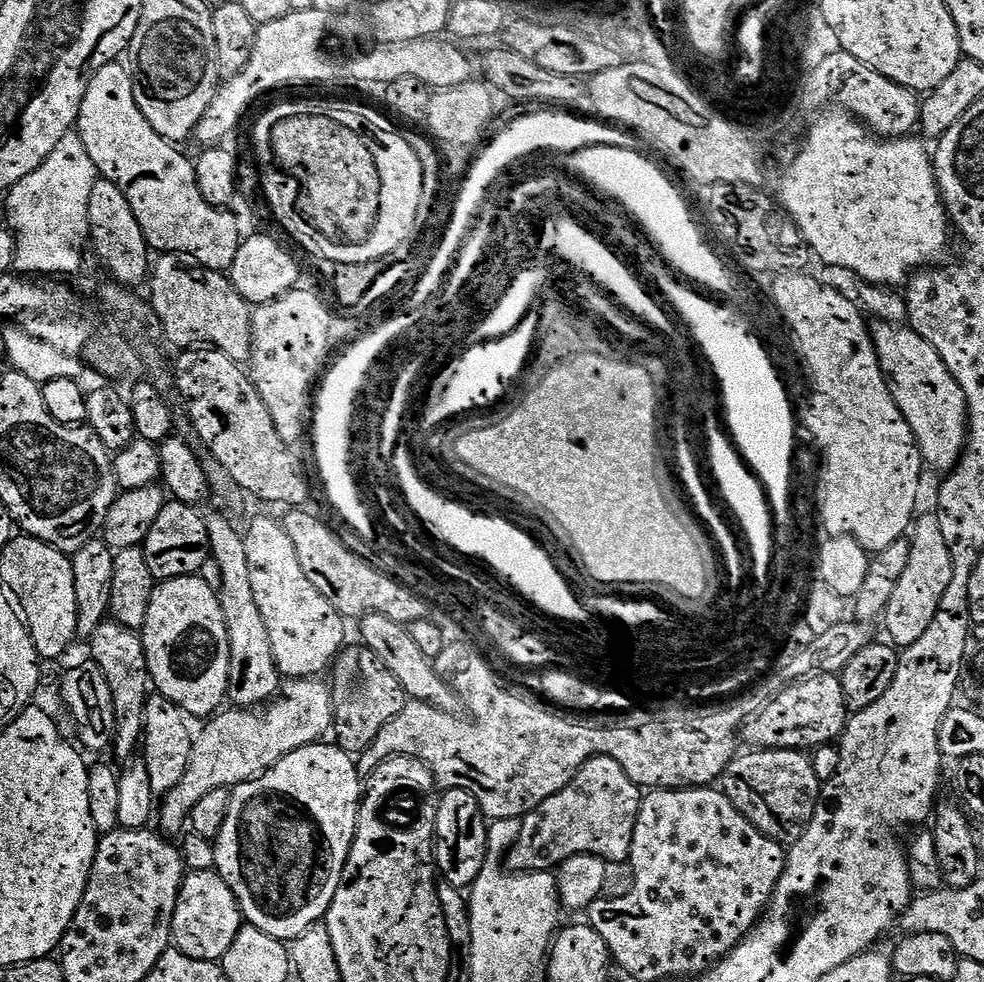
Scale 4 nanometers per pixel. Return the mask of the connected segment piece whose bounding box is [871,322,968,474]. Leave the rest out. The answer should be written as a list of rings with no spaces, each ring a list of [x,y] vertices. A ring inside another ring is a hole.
[[[876,322],[871,325],[871,329],[880,369],[889,382],[888,389],[898,410],[902,410],[914,434],[923,463],[927,467],[929,464],[930,467],[937,468],[940,474],[947,473],[960,463],[960,455],[964,452],[968,439],[968,403],[962,394],[962,386],[958,386],[954,374],[946,370],[946,362],[942,362],[938,350],[934,350],[934,346],[930,346],[930,342],[926,342],[926,338],[922,338],[912,327]]]

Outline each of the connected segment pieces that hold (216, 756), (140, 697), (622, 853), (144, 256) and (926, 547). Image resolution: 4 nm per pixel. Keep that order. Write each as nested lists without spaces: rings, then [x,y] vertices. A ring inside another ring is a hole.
[[[320,676],[285,679],[280,685],[279,695],[259,711],[231,711],[224,710],[213,715],[205,723],[209,724],[200,733],[195,733],[189,766],[182,780],[159,801],[158,828],[165,837],[176,838],[185,831],[192,819],[194,806],[198,806],[199,800],[210,794],[210,790],[231,790],[247,780],[255,780],[272,769],[286,754],[307,744],[323,741],[327,737],[324,735],[333,731],[332,686]]]
[[[108,618],[94,630],[90,644],[92,644],[91,663],[102,670],[110,686],[110,694],[114,698],[116,729],[111,751],[116,752],[117,758],[124,760],[123,762],[131,761],[135,757],[132,756],[135,752],[137,755],[144,738],[144,715],[152,684],[152,675],[148,673],[143,635],[137,629],[127,628],[118,621]]]
[[[595,756],[590,758],[578,770],[578,774],[571,782],[562,790],[558,790],[558,794],[554,794],[550,798],[546,798],[546,802],[542,802],[542,806],[538,806],[527,816],[520,820],[520,832],[516,835],[516,844],[509,852],[506,853],[506,864],[513,872],[552,872],[566,862],[567,859],[574,858],[575,855],[594,855],[600,856],[601,859],[609,861],[627,861],[632,855],[632,839],[634,838],[634,826],[638,822],[638,814],[640,813],[640,802],[642,799],[642,789],[639,784],[634,783],[630,778],[630,774],[626,774],[626,770],[622,770],[622,766],[618,762],[614,762],[614,758],[609,756]]]
[[[97,179],[94,190],[90,190],[90,218],[88,219],[91,243],[96,243],[96,252],[102,263],[108,267],[113,281],[125,286],[140,286],[149,279],[150,249],[142,234],[142,226],[138,226],[138,218],[134,218],[134,210],[130,210],[130,202],[126,202],[126,194],[109,180]]]
[[[917,515],[907,539],[910,542],[910,562],[906,562],[906,570],[902,578],[898,578],[898,586],[894,586],[894,594],[882,617],[882,625],[888,631],[887,639],[900,650],[918,642],[918,638],[926,634],[930,622],[934,622],[934,614],[938,614],[942,594],[946,594],[946,586],[950,586],[952,573],[950,550],[936,515]]]

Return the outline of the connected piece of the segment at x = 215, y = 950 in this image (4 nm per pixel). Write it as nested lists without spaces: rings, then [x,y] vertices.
[[[188,872],[185,875],[172,923],[172,944],[179,952],[186,954],[186,958],[223,961],[241,927],[238,902],[219,872]]]

